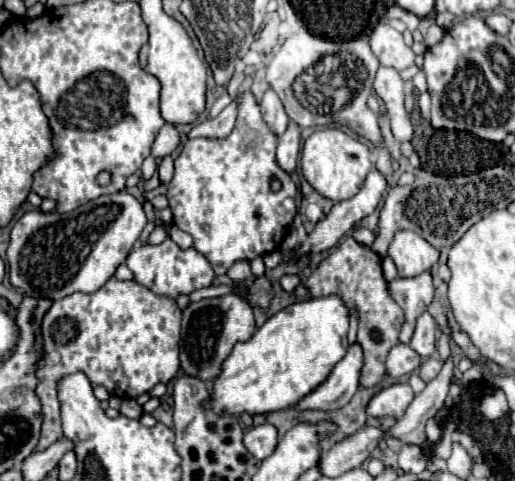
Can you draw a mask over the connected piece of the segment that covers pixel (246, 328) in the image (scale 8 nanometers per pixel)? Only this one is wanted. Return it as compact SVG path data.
M226 294L200 302L190 302L182 312L182 340L180 340L180 364L182 372L198 376L202 380L214 380L218 376L222 360L232 352L234 344L250 340L256 330L252 306L240 294Z

